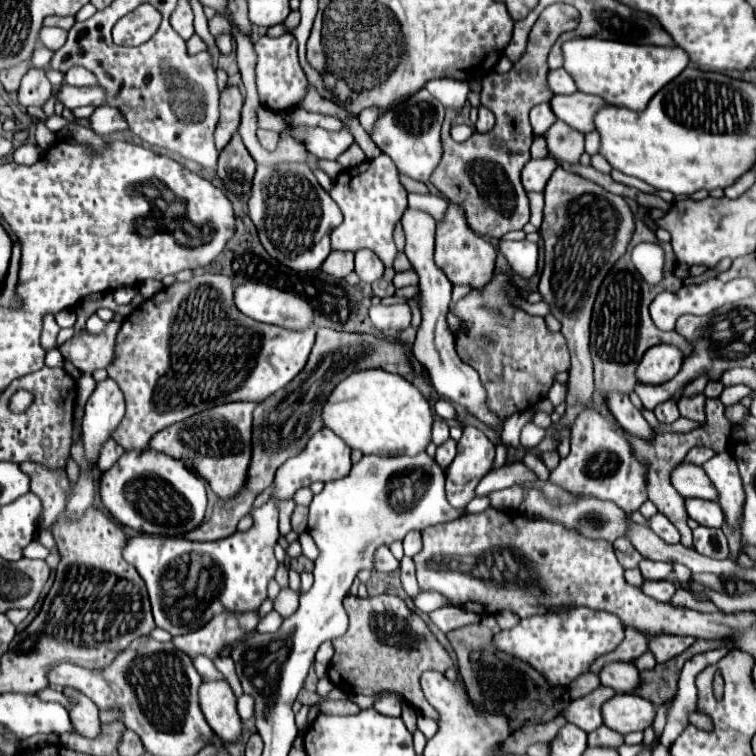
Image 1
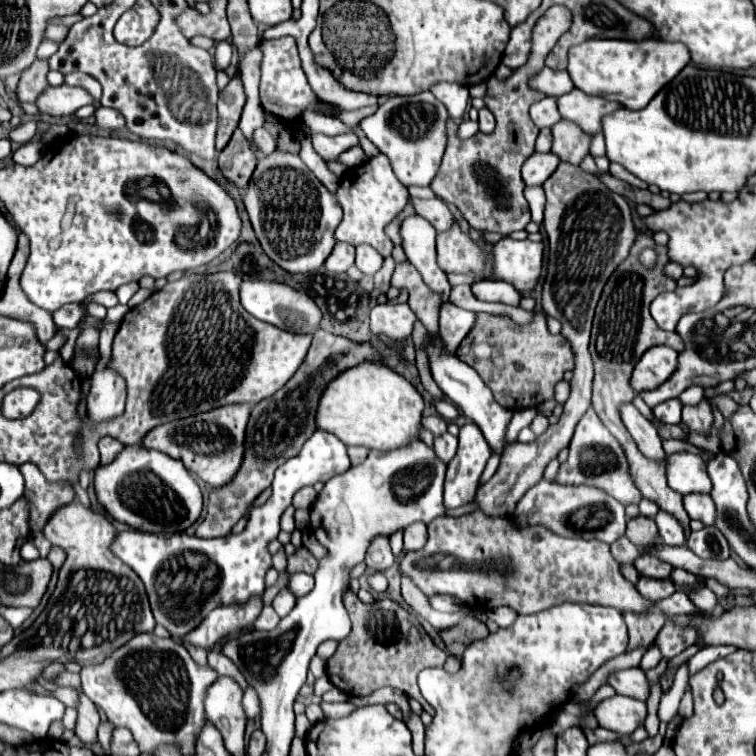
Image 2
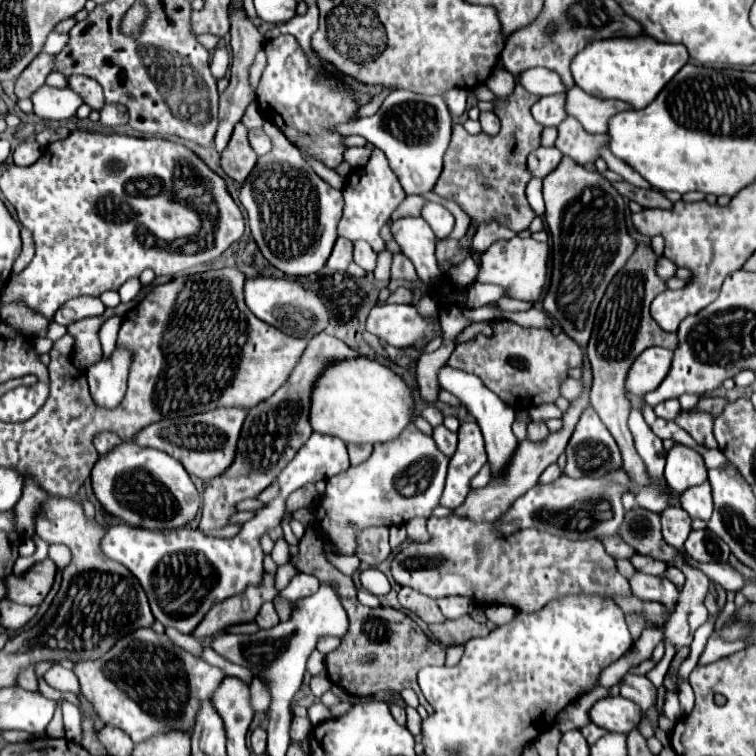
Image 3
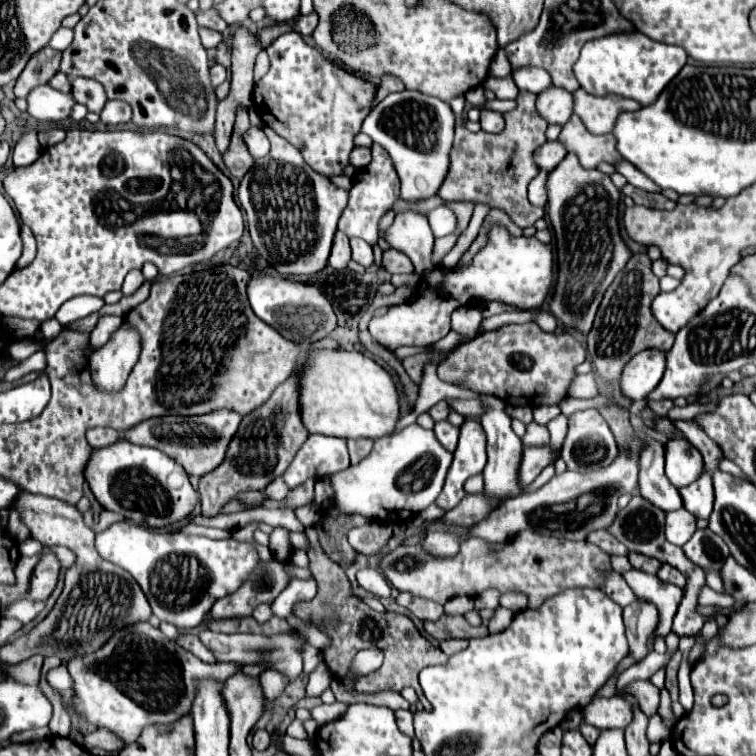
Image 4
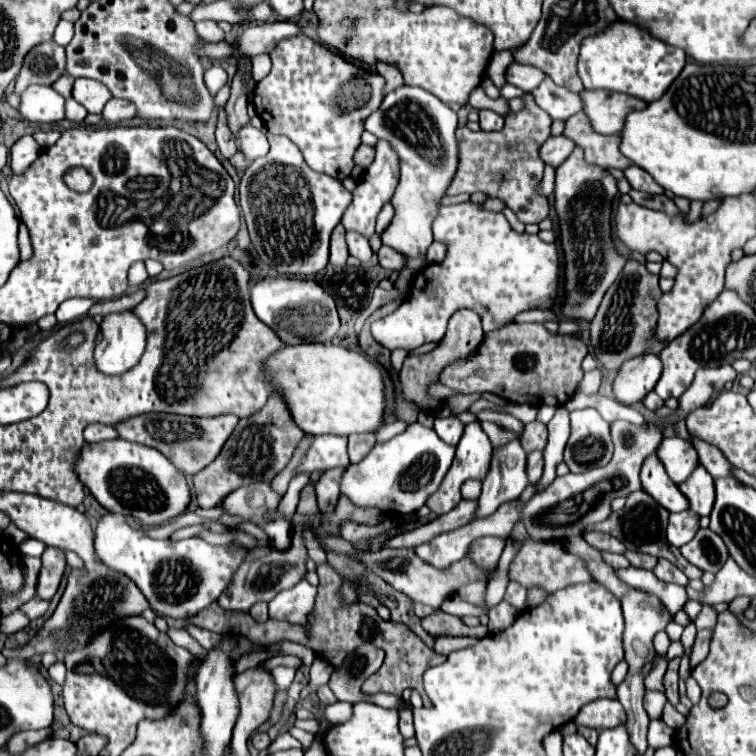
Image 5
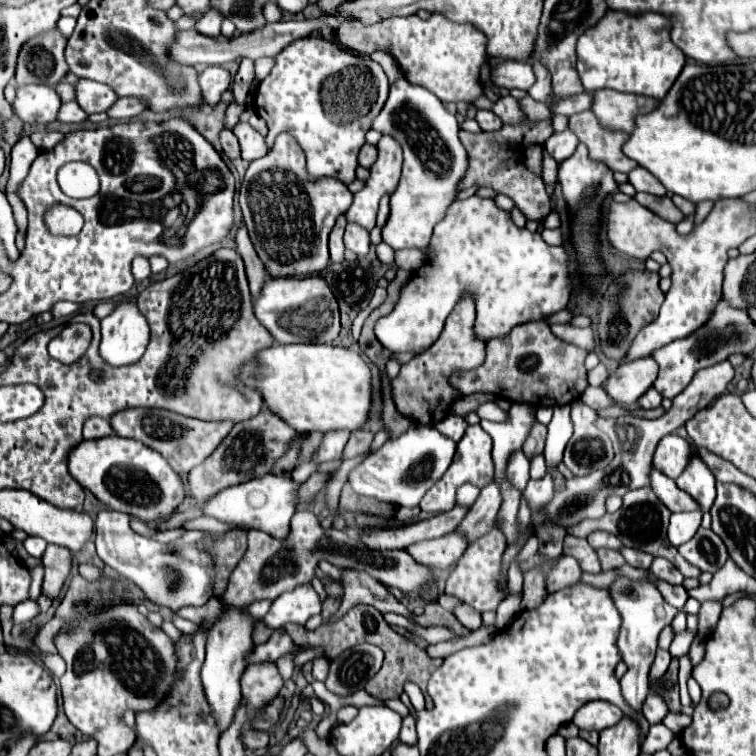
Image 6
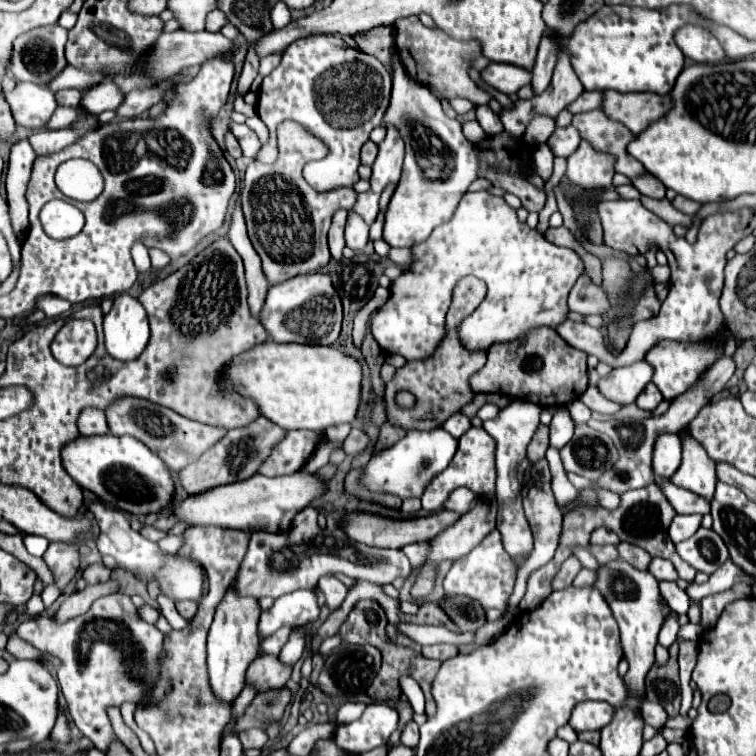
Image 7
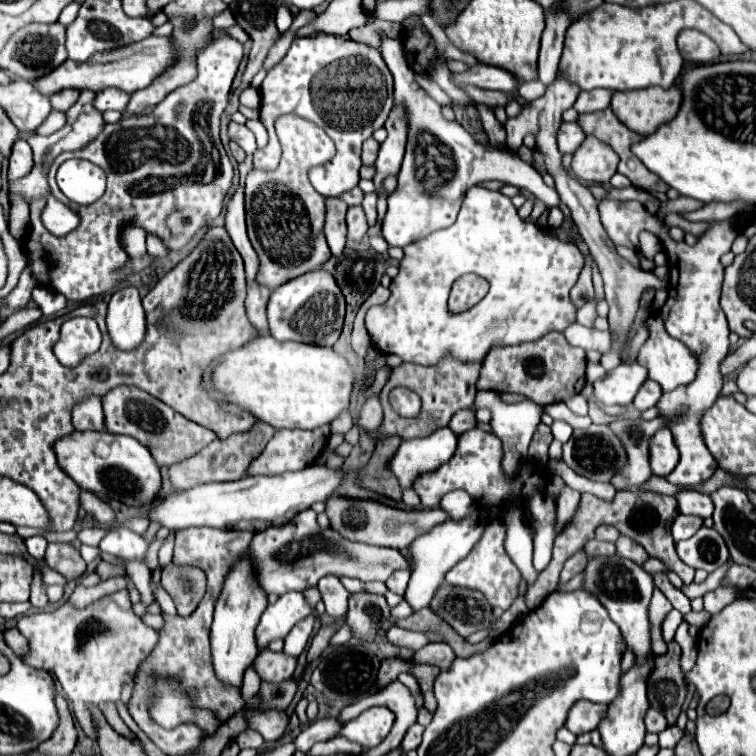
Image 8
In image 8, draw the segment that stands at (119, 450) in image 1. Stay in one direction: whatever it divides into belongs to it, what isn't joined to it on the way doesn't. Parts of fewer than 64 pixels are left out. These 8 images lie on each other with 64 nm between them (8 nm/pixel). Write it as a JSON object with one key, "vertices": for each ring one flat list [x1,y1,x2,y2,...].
{"vertices":[[90,396,82,400,80,404,74,406,72,412,72,424,76,430,86,432,86,430,104,430,104,414,102,414,102,402,96,396]]}

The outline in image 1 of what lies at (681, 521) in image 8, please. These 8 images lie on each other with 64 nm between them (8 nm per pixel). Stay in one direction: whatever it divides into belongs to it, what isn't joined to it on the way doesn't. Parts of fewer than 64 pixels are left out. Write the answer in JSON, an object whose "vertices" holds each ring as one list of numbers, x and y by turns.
{"vertices":[[656,514,656,516,652,516,650,520,648,520,648,526,654,530,654,534,658,534,664,542,668,542,668,544,678,544,680,542,680,534,678,534,678,530,674,528,674,524,664,516,664,514]]}

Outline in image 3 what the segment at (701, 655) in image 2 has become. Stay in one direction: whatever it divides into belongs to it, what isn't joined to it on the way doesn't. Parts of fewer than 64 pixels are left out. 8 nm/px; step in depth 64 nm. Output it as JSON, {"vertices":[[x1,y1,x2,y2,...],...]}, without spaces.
{"vertices":[[714,632,714,634,710,636,710,640,708,640,708,644,706,644,704,652,702,652,702,656,698,658,698,666,716,662,716,660,720,660,720,658,724,658,724,656,730,656,730,654,742,650,742,648,746,648,746,644,744,644,742,640,738,640,738,642,724,642,724,640,720,640,720,636]]}

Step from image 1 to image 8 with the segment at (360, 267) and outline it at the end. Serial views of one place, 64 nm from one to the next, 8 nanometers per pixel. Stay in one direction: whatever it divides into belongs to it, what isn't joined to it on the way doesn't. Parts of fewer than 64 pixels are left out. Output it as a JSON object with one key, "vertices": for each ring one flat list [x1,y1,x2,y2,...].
{"vertices":[[352,206,352,208,348,208,346,222,348,222,348,240,360,244,362,238,366,236,366,232,368,232,368,224,366,224,364,210,362,210,360,206]]}

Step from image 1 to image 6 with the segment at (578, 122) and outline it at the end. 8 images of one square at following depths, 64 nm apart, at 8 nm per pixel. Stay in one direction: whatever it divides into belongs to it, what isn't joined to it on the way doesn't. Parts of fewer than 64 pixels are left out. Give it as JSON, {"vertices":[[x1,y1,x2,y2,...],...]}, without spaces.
{"vertices":[[596,90,592,92,592,112,602,122,602,128,632,132,634,116,654,110,658,100,646,96,634,96,614,90]]}

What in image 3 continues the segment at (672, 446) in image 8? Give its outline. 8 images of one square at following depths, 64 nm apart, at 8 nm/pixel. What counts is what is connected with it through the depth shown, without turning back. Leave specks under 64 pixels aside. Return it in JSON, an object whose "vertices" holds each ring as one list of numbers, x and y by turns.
{"vertices":[[676,444,672,450,668,450,664,478,674,492,682,494,686,488,704,484,708,474,702,456,696,450]]}

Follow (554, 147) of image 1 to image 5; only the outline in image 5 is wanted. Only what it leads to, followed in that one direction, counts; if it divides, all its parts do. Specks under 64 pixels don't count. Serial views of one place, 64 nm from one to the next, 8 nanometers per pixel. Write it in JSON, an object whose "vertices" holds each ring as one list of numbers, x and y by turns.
{"vertices":[[578,112,566,120,564,136,574,140,574,144,584,150,584,160,588,164,596,164,602,168,620,168,620,170,624,170,626,166,632,164,618,150,620,136,618,134,604,136,604,134,594,132,588,118,584,116,584,112]]}

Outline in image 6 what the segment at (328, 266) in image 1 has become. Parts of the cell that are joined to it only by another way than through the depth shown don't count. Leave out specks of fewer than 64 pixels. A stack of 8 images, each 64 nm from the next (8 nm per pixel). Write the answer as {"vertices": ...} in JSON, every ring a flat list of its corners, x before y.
{"vertices":[[340,216,336,220,336,226,330,232,330,260,332,262,342,262,344,260,344,242,342,242,344,228,346,228,346,218]]}

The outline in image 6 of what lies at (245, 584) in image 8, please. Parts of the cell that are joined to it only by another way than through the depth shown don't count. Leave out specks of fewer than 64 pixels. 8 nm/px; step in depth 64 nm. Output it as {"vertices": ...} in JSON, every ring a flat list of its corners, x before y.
{"vertices":[[226,608,224,614,220,616,220,620,214,624,214,628,208,632,210,636,206,642,206,660,204,660,200,678,202,678,206,700,210,704,210,712,214,716,220,736,230,728,234,714,242,702,240,676,246,668,244,656,246,656,246,652,252,650,252,626,254,626,254,618,246,610]]}

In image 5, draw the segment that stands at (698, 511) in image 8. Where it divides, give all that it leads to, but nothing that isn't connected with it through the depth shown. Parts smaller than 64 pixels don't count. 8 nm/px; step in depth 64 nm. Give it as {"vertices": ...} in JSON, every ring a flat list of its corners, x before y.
{"vertices":[[656,450,644,460,640,480,642,480,642,490,650,494,668,512,682,512,688,508,686,496,682,496,678,486,664,472,662,462,658,462]]}

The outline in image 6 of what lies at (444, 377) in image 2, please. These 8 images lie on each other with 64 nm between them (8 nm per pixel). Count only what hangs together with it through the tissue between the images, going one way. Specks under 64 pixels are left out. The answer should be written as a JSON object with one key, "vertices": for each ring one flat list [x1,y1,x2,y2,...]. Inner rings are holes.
{"vertices":[[522,450,512,452,508,464,506,464,506,480,512,484,512,488,516,490,524,490,530,476,528,476,528,458],[494,480,494,482,486,484,486,488,480,490,478,500,472,504,470,512,458,526,458,530,462,530,468,536,468,542,474,542,476,538,480,538,482,534,492,530,500,504,502,504,502,488]]}

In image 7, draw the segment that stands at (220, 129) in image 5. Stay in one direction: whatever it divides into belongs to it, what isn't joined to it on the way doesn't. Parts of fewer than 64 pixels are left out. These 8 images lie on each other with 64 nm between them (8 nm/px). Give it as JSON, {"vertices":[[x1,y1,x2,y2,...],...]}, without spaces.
{"vertices":[[226,132,226,136,224,136,224,144,226,144,226,150,228,150,228,154,232,156,232,158,240,158,242,156,242,150,240,150,240,144,238,144,238,140,230,134,230,132]]}

